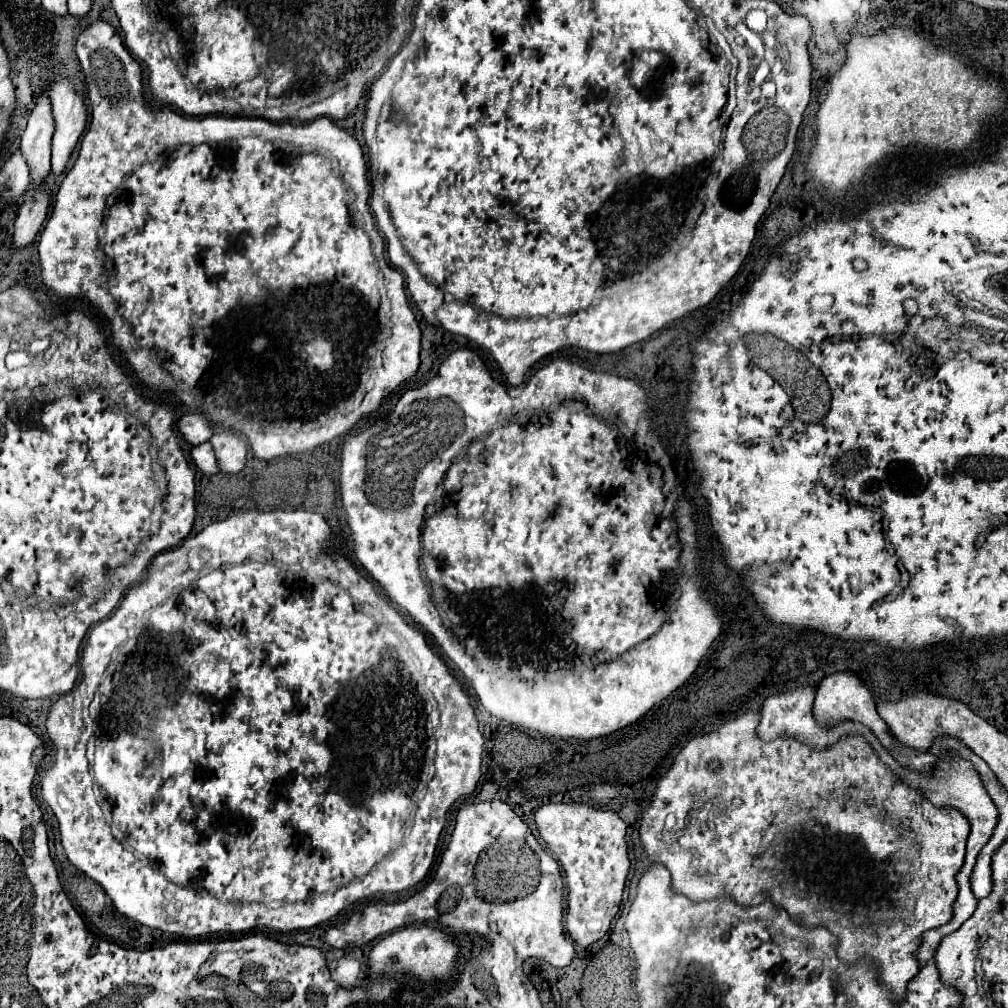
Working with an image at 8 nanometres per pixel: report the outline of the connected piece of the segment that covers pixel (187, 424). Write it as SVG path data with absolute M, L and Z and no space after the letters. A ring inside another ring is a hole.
M184 415L180 417L178 421L178 431L182 433L182 437L190 443L190 445L200 445L200 443L206 443L212 435L214 435L214 429L208 421L204 421L202 415Z

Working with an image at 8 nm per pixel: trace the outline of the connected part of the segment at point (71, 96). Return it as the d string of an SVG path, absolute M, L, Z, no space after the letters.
M56 81L50 89L54 135L52 135L52 173L60 175L86 127L86 107L68 81Z

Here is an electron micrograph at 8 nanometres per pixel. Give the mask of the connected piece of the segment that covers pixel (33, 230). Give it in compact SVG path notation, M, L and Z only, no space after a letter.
M44 189L32 191L32 195L26 197L26 201L20 205L20 213L16 217L14 225L14 237L12 237L12 249L24 249L30 245L40 231L44 219L48 213L48 193Z

